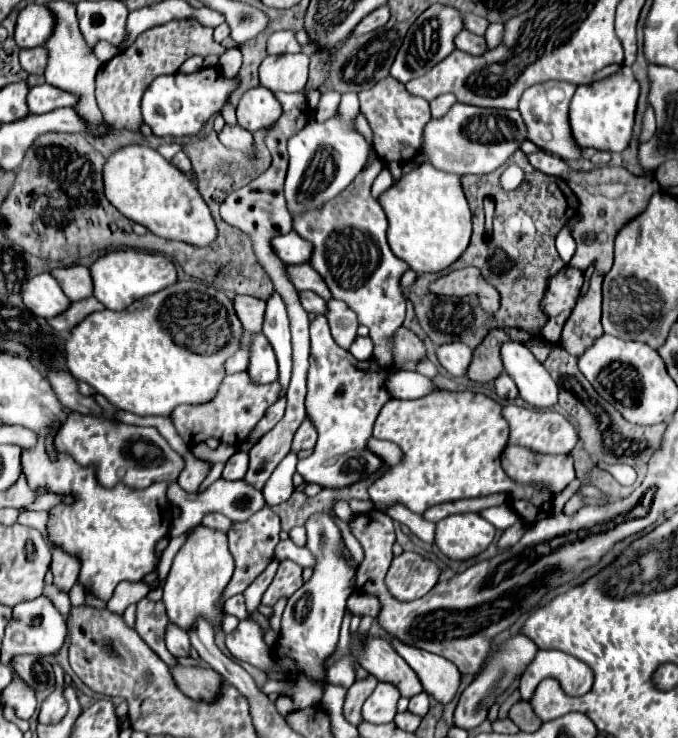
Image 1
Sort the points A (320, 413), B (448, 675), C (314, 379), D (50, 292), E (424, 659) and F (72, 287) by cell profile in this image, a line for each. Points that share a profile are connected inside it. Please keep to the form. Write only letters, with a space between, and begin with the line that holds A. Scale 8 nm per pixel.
A C
B E
D
F

